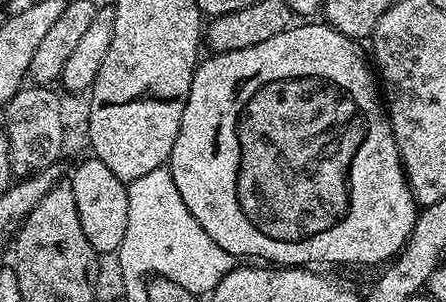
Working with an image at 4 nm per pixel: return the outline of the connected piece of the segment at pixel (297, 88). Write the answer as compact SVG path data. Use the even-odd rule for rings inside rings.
M303 21L303 22L300 22L300 23L303 23L303 24L301 24L301 25L300 25L300 27L298 27L298 25L292 25L292 26L290 26L290 27L288 27L288 28L287 28L287 30L286 30L286 31L282 31L282 32L281 32L281 33L277 33L277 37L269 37L269 41L261 41L261 45L249 45L249 49L237 49L237 50L236 50L236 51L221 51L221 52L218 52L218 53L215 53L215 54L212 54L212 55L211 55L211 56L210 56L210 57L211 57L211 58L212 58L212 59L207 59L207 58L204 58L204 59L203 59L203 60L202 60L202 62L200 62L200 64L199 64L199 66L198 66L198 67L196 67L196 68L195 68L195 76L194 76L194 77L193 77L193 81L192 81L192 82L191 82L191 88L190 88L190 89L189 89L189 101L185 101L185 113L181 113L181 129L180 129L180 130L179 130L179 132L178 132L178 133L177 133L177 141L173 141L173 153L172 153L172 154L171 154L171 157L170 157L170 160L169 160L169 166L170 166L170 168L171 168L171 176L172 176L172 177L173 177L173 185L177 185L177 193L181 193L181 201L185 201L185 209L189 209L189 213L193 213L193 217L197 217L197 225L201 225L201 229L205 229L205 233L209 233L209 237L213 237L213 241L217 241L217 245L221 245L221 249L225 249L225 253L229 253L229 254L230 254L230 255L234 255L234 256L236 256L236 257L242 257L242 255L252 255L252 257L253 257L253 258L255 258L255 259L252 259L252 260L255 260L255 261L266 261L266 262L267 262L267 263L268 263L268 264L271 264L271 265L282 265L282 266L284 266L284 267L307 267L307 266L308 266L308 265L323 265L323 264L319 264L319 263L379 263L379 264L378 264L378 265L383 265L383 264L386 264L386 263L387 263L387 262L388 262L388 261L390 261L390 260L392 260L392 259L394 259L394 258L395 258L395 256L396 256L396 255L398 255L398 254L399 254L399 251L400 251L400 250L401 250L401 248L403 248L403 246L405 246L405 244L406 244L406 243L407 243L407 239L408 239L408 237L410 237L410 236L411 236L411 230L412 230L412 229L413 229L413 225L414 225L414 224L415 224L415 217L416 217L416 214L417 214L417 204L416 204L416 201L415 201L415 198L413 198L413 197L412 197L412 195L411 195L411 190L410 190L410 189L409 189L409 185L408 185L408 184L407 184L407 174L405 174L405 173L404 173L404 172L403 172L403 162L401 162L401 161L400 161L400 159L399 159L399 150L398 150L398 149L397 149L397 145L396 145L396 144L395 144L395 138L394 138L394 137L393 137L393 133L392 133L392 132L391 132L391 120L390 120L390 118L389 118L389 115L388 115L388 112L387 112L387 111L386 111L386 110L385 110L385 107L384 107L384 104L383 104L383 103L382 103L382 102L381 102L381 91L380 91L380 88L379 88L379 87L378 87L378 86L377 86L377 79L376 79L376 76L375 76L375 75L374 75L374 74L373 74L373 71L372 71L372 68L371 68L371 67L370 67L370 66L369 66L369 63L368 63L368 60L367 60L367 59L366 59L366 58L365 58L365 55L364 55L364 59L365 59L365 60L363 60L363 55L362 55L362 53L361 53L361 52L359 52L359 47L360 47L360 44L359 44L359 43L358 43L358 42L356 42L356 40L353 40L353 39L350 39L350 38L349 38L349 37L345 37L345 36L344 36L344 35L343 35L343 34L341 34L341 32L339 32L339 31L335 31L335 30L334 30L334 29L332 29L332 28L331 28L331 27L329 27L329 26L327 26L327 24L326 24L326 22L323 22L323 21Z

